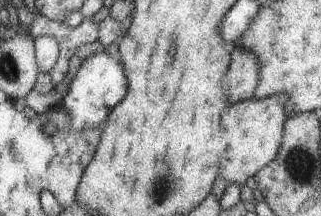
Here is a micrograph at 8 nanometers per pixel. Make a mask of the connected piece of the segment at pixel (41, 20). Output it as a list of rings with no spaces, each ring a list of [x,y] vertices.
[[[44,16],[34,17],[29,31],[32,37],[50,34],[56,37],[60,46],[59,60],[53,71],[49,73],[52,83],[56,86],[65,79],[68,62],[77,55],[78,48],[98,40],[98,24],[94,24],[90,18],[84,18],[80,25],[70,27],[64,22],[53,22]]]

